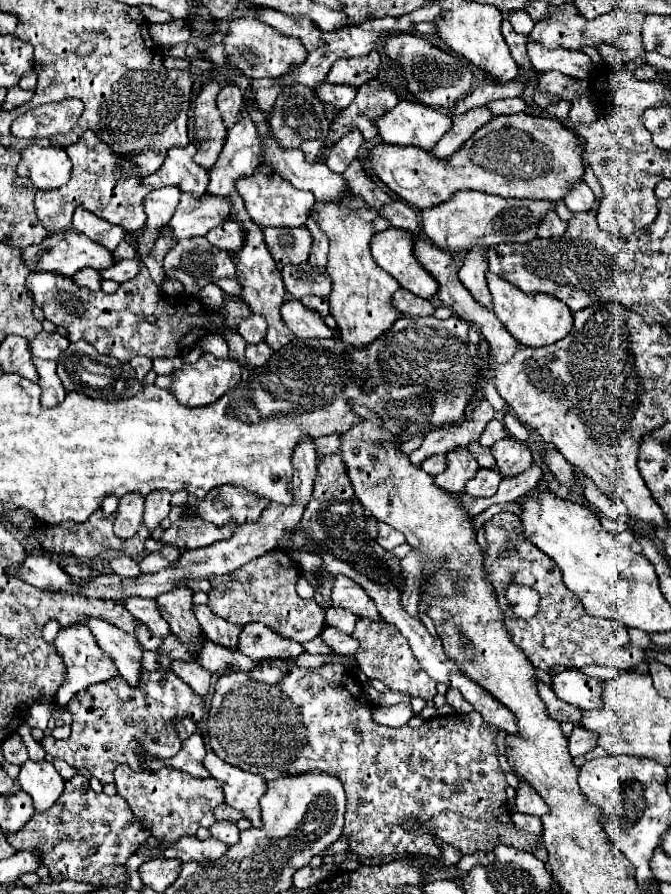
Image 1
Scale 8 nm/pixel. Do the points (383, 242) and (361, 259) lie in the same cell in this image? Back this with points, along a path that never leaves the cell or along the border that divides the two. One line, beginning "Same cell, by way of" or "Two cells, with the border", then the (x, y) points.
Two cells, with the border (377, 232), (377, 235), (372, 237), (370, 243), (372, 257), (386, 273), (389, 273), (400, 283), (401, 288)

